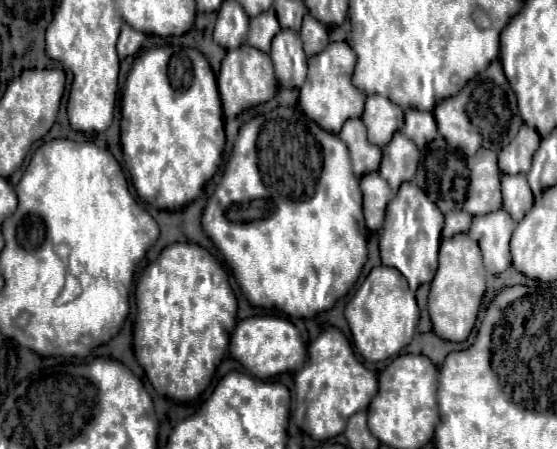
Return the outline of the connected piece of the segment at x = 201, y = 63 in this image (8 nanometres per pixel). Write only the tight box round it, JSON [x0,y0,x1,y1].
[121,48,225,210]

